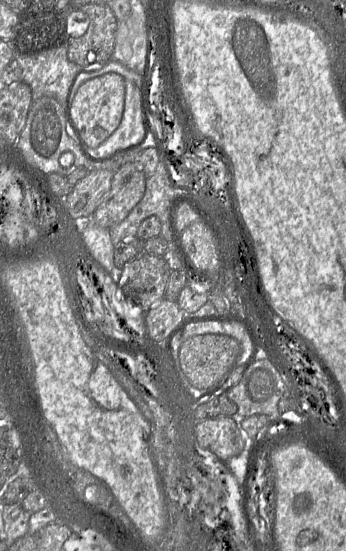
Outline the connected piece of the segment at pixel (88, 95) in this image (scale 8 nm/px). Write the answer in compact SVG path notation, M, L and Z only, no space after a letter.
M107 73L83 83L70 105L69 118L77 129L86 148L96 148L119 127L125 101L124 79L116 73Z

